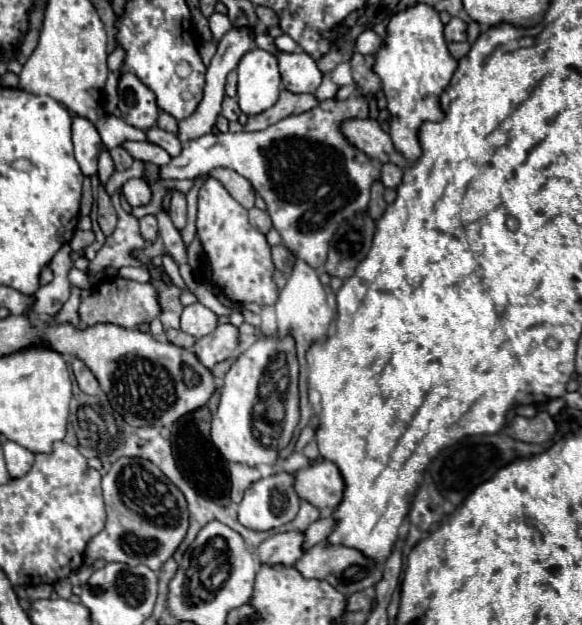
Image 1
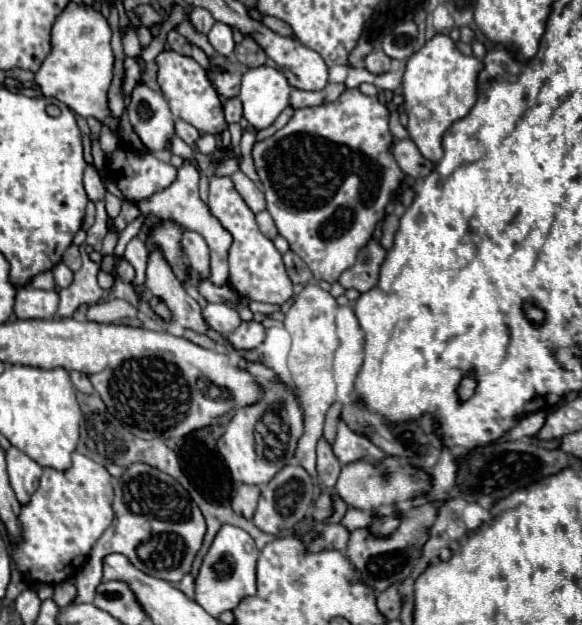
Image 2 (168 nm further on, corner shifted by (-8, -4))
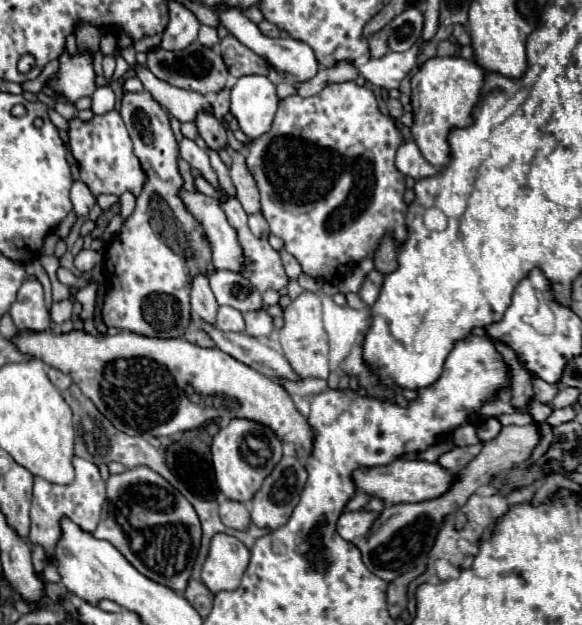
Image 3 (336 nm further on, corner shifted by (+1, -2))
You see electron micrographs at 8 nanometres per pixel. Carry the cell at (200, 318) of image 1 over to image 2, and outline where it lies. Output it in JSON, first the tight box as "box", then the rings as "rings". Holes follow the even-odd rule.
{"box":[203,304,241,334],"rings":[[[207,304],[207,308],[203,308],[203,320],[207,328],[217,334],[229,334],[231,330],[235,330],[235,326],[241,324],[237,310],[225,304]]]}

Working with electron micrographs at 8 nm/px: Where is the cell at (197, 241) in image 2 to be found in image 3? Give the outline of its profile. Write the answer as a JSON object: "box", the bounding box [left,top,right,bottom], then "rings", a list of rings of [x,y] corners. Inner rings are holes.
{"box":[192,274,218,326],"rings":[[[198,274],[192,282],[192,312],[206,324],[216,326],[218,302],[216,302],[216,298],[208,286],[208,278],[204,274]]]}

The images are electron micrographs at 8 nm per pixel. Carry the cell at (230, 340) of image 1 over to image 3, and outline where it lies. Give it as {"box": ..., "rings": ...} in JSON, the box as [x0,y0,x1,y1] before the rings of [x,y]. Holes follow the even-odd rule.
{"box":[244,310,274,336],"rings":[[[256,310],[256,312],[246,312],[244,314],[244,320],[246,320],[246,332],[250,336],[268,336],[272,330],[274,330],[274,324],[272,324],[272,316],[266,312],[266,310]]]}

